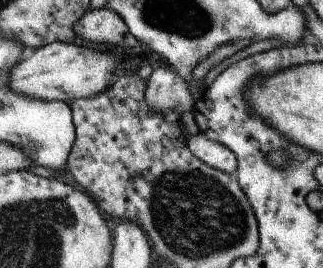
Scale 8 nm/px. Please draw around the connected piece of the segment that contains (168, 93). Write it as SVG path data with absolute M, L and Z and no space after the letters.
M169 66L152 70L144 88L145 104L152 110L163 115L173 110L180 115L192 110L193 98L189 96L186 82Z

